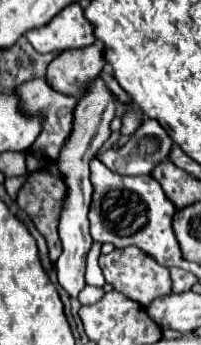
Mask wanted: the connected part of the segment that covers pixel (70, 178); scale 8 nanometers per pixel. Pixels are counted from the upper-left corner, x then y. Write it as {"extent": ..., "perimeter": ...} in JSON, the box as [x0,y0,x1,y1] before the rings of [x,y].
{"extent":[55,77,115,297],"perimeter":[[[99,77],[91,87],[87,87],[87,95],[83,95],[75,107],[75,121],[73,121],[73,133],[67,141],[67,145],[61,151],[61,157],[57,161],[57,167],[63,175],[63,181],[67,183],[67,203],[63,205],[61,223],[59,223],[59,237],[63,243],[63,253],[55,263],[57,277],[61,287],[71,295],[77,297],[79,291],[83,291],[85,283],[85,259],[91,249],[91,233],[89,233],[89,205],[91,205],[91,181],[89,181],[89,161],[95,157],[97,149],[109,139],[109,123],[115,117],[115,103],[113,95]]]}

